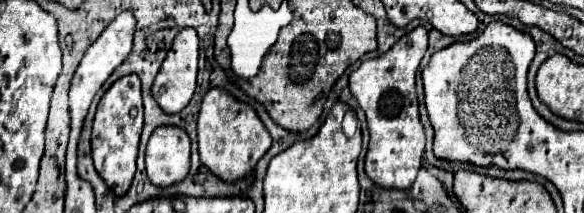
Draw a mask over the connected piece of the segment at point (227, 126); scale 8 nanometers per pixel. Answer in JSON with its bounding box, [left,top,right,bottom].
[197,87,271,183]

